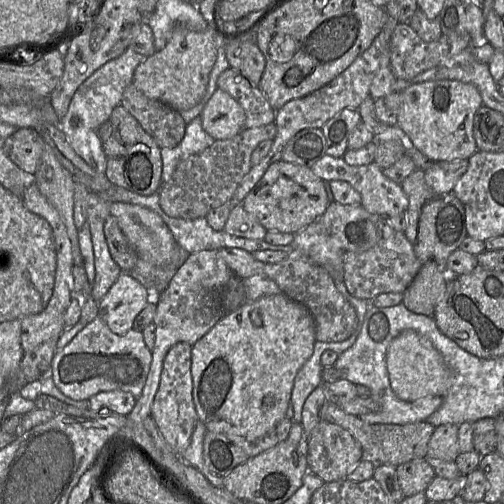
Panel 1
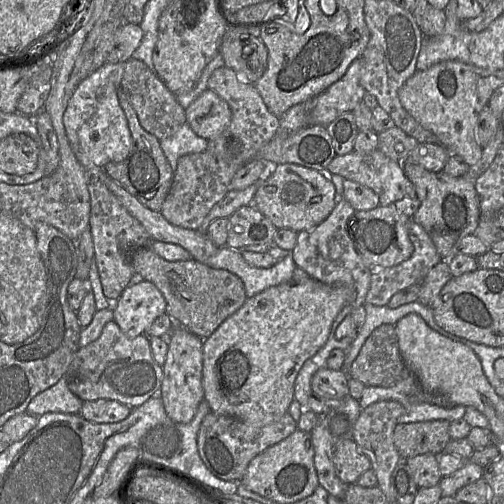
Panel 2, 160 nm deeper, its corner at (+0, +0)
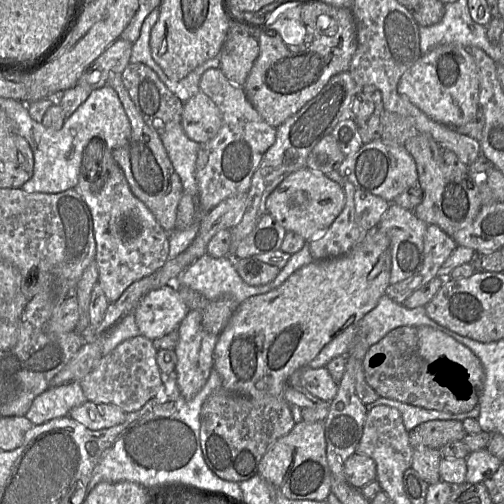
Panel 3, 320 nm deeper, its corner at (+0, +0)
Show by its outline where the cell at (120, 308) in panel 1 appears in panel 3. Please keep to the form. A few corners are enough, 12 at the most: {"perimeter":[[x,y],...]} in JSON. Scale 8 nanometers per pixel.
{"perimeter":[[177,287],[147,292],[132,313],[140,335],[177,330],[189,311]]}

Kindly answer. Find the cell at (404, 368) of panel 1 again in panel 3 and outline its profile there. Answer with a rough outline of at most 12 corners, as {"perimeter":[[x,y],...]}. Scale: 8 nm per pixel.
{"perimeter":[[430,326],[418,327],[417,351],[455,368],[481,393],[484,368],[468,347]]}

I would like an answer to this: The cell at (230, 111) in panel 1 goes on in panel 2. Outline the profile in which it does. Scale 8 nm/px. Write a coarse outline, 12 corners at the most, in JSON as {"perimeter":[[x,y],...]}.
{"perimeter":[[209,89],[185,109],[186,123],[206,140],[232,120]]}

